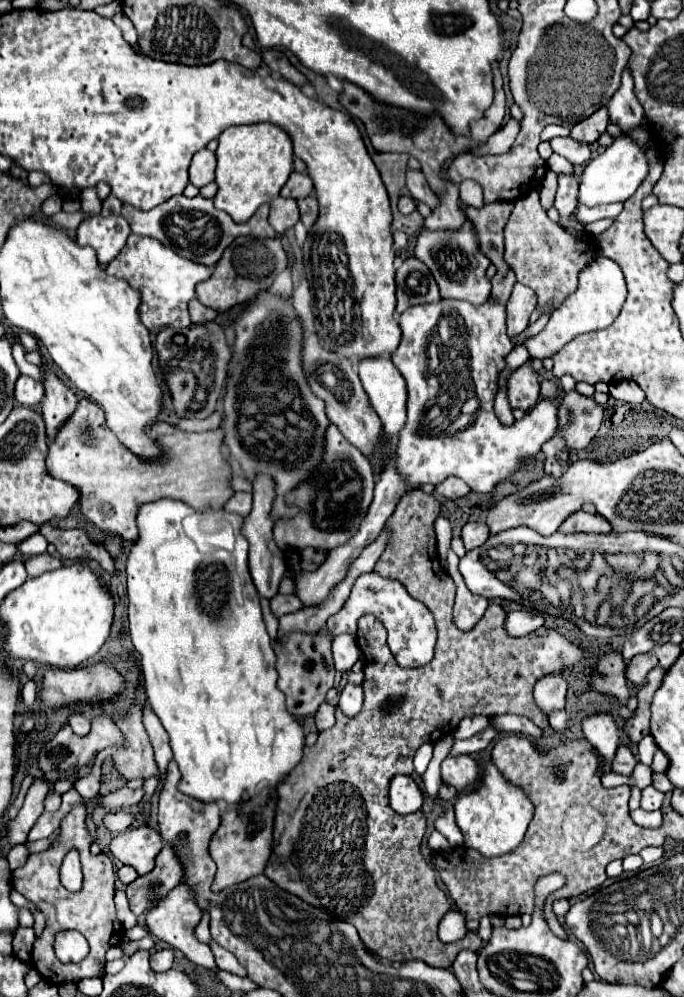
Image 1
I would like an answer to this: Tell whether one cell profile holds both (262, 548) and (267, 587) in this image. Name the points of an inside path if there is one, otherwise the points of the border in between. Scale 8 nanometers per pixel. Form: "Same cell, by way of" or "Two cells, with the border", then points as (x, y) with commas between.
Same cell, by way of (264, 571)

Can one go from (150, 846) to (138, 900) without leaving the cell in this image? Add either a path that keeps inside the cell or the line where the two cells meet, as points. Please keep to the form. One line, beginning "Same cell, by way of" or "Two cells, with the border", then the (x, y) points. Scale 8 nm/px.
Two cells, with the border (138, 876), (146, 875), (154, 869), (155, 857), (161, 852), (161, 849), (163, 849), (165, 843)

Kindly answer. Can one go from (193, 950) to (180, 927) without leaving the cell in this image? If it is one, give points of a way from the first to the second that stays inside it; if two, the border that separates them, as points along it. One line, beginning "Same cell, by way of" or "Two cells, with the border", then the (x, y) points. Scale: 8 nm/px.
Same cell, by way of (183, 942)

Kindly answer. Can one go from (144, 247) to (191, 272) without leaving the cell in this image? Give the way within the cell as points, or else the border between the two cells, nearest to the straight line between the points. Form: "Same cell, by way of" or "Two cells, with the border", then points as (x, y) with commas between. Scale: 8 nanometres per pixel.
Same cell, by way of (145, 247), (169, 267)

